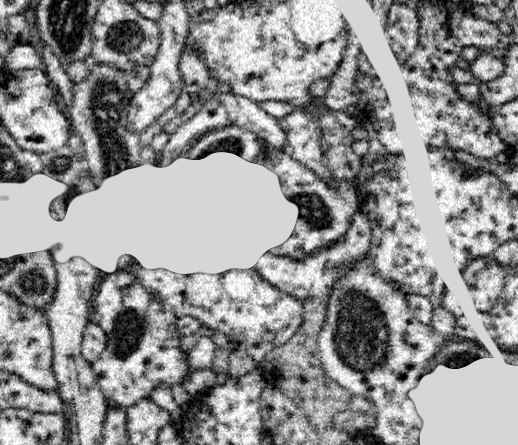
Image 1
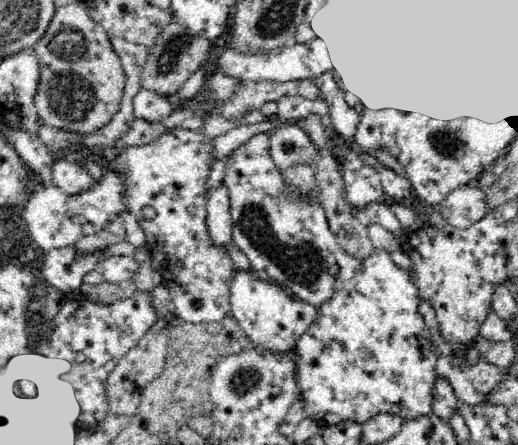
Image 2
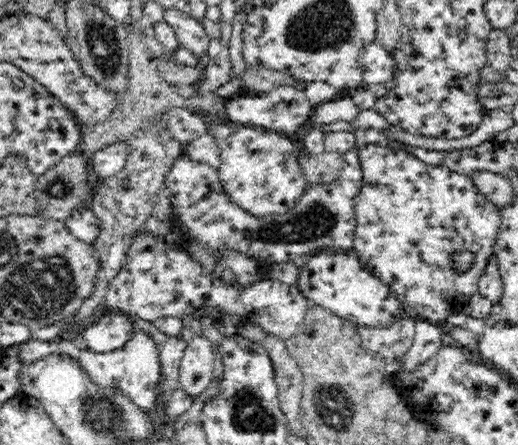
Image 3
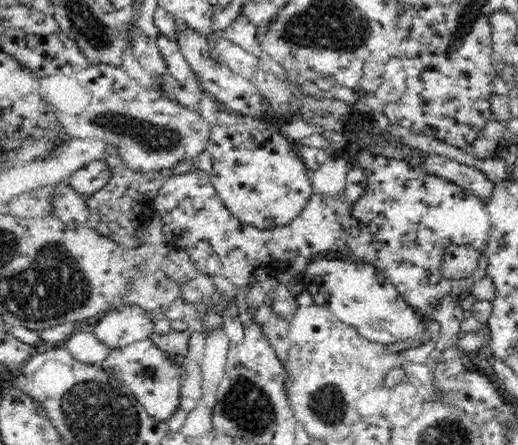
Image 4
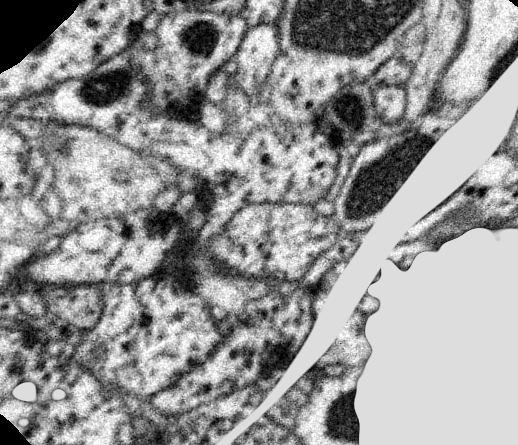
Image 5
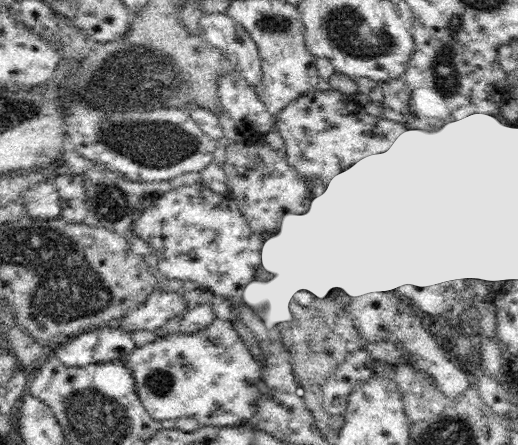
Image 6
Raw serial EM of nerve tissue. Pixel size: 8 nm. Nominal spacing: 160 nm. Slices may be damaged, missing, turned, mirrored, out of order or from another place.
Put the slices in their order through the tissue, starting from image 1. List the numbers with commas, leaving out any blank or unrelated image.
1, 2, 3, 4, 5, 6

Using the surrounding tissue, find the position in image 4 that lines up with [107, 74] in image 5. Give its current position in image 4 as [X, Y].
[240, 422]

